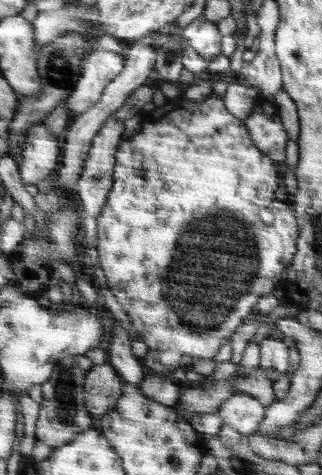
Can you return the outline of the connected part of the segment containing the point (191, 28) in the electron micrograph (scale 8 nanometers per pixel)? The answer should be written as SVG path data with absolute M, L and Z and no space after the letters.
M198 17L188 24L180 35L185 47L196 49L206 61L211 62L218 54L222 54L221 38L218 25L210 19Z

